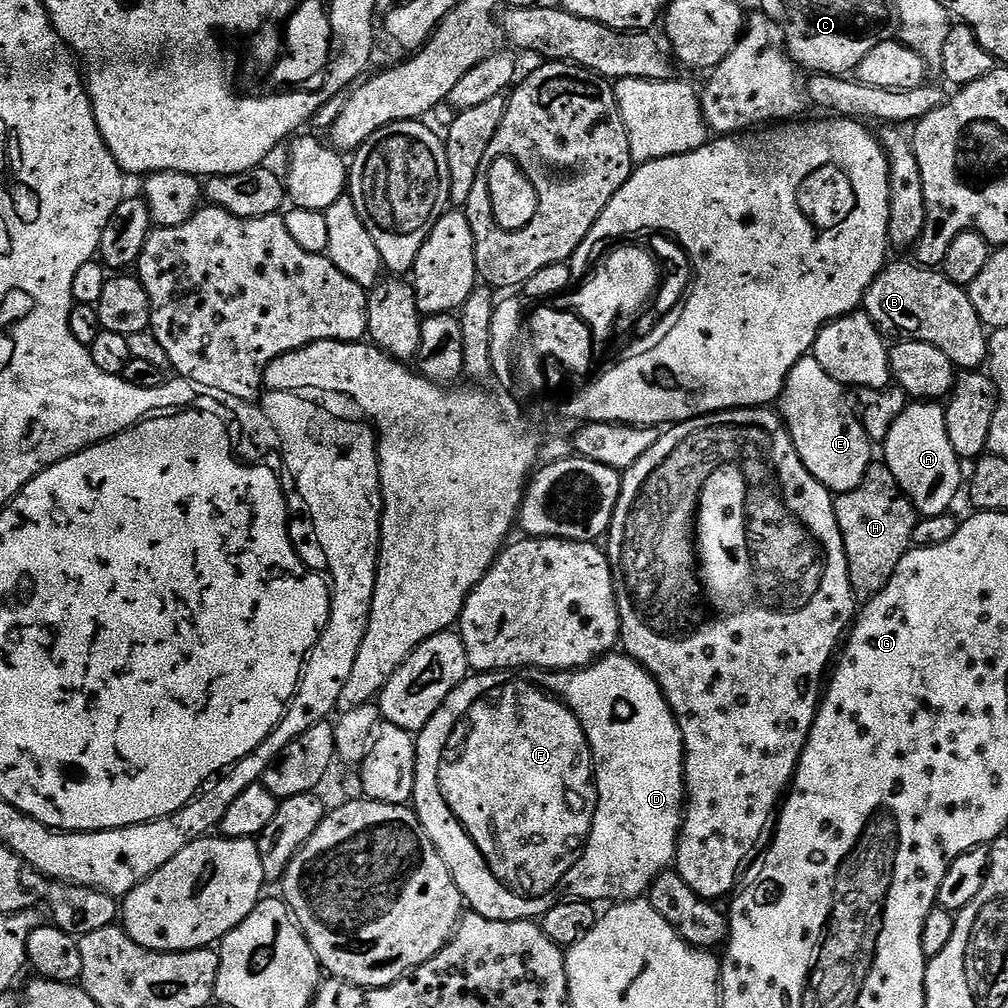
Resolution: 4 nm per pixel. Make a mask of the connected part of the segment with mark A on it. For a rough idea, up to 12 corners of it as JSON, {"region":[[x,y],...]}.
{"region":[[912,402],[882,441],[921,517],[961,495],[944,408]]}

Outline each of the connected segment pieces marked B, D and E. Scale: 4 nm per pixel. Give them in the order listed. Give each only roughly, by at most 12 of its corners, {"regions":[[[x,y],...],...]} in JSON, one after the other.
{"regions":[[[889,263],[862,308],[885,337],[988,360],[989,333],[943,271]],[[631,656],[540,670],[600,760],[572,898],[641,899],[673,867],[682,730]],[[815,356],[790,370],[778,411],[806,470],[857,488],[873,441],[845,385]]]}

